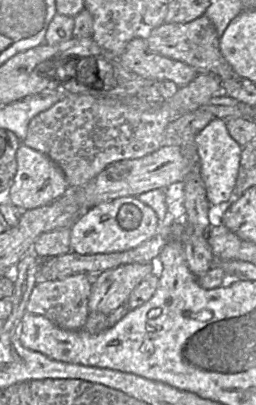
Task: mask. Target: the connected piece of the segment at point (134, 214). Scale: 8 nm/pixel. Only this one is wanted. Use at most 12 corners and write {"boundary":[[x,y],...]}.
{"boundary":[[137,197],[101,203],[71,227],[71,252],[124,252],[158,231]]}

